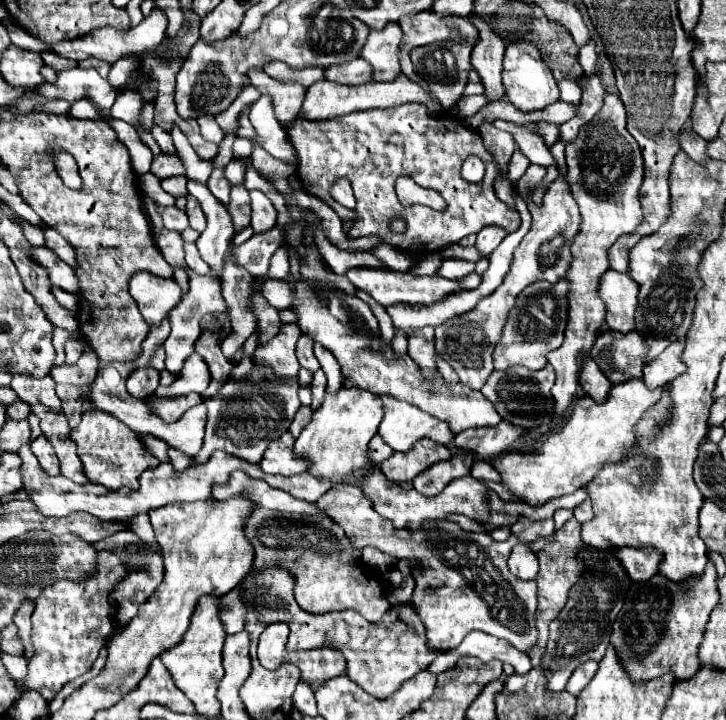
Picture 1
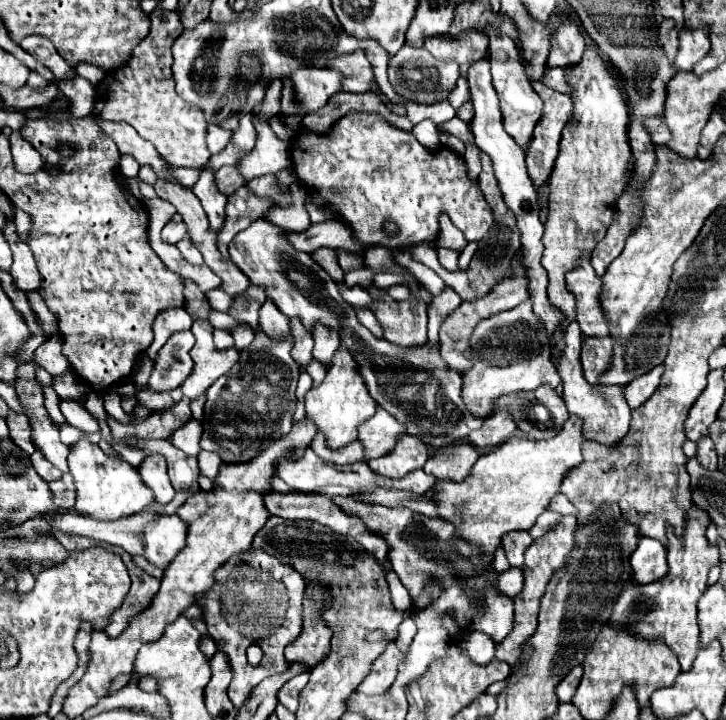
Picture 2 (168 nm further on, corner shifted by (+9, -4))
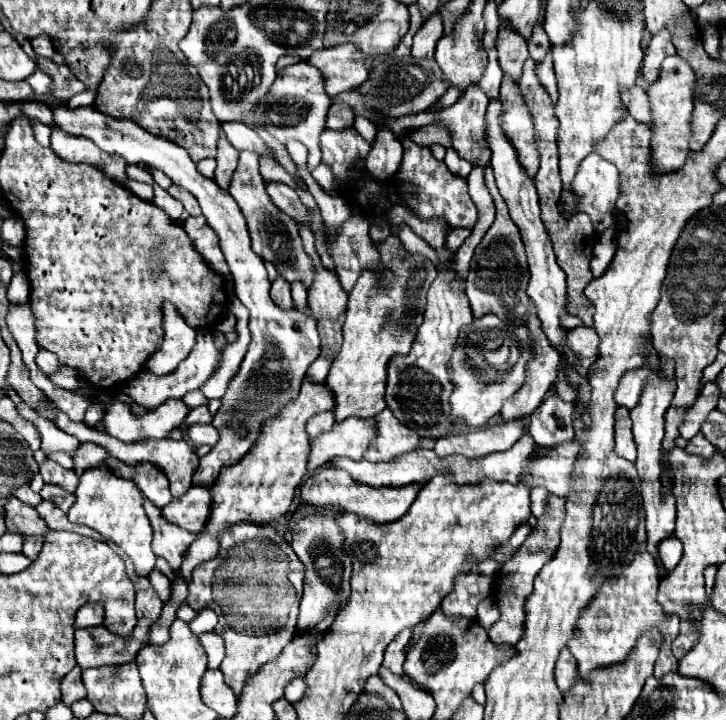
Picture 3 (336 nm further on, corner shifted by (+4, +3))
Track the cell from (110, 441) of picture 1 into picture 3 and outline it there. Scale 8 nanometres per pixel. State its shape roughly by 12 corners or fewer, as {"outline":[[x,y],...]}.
{"outline":[[108,466],[80,476],[68,518],[148,576],[156,556],[142,492]]}

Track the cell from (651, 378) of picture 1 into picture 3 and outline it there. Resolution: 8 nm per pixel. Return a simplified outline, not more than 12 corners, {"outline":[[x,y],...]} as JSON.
{"outline":[[650,370],[626,372],[614,392],[616,404],[634,408]]}

